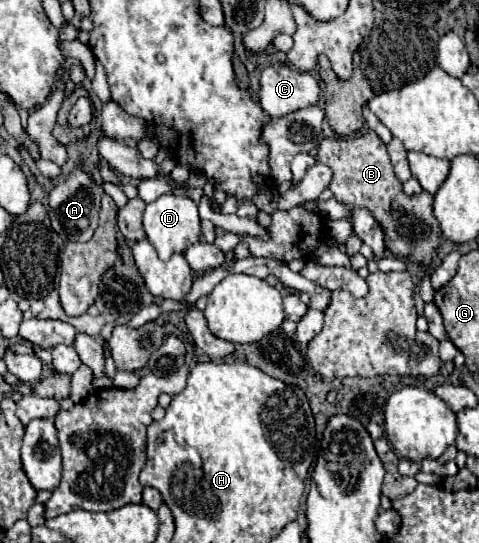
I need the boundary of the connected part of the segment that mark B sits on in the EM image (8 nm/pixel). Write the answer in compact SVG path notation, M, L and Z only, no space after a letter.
M368 130L358 138L324 138L318 146L316 160L332 170L332 192L334 198L352 206L368 208L384 230L384 240L388 240L388 250L410 262L428 264L436 260L440 226L432 214L432 194L420 192L418 196L406 196L400 180L396 180L386 144Z

